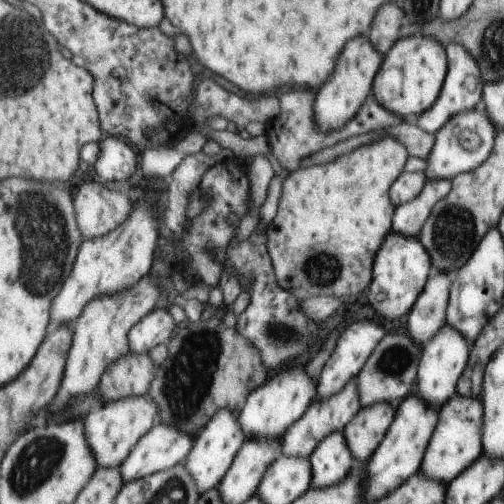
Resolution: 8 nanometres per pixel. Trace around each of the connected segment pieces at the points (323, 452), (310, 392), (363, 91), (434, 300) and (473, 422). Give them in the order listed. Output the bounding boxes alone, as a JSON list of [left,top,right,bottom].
[[310,430,356,488],[239,368,317,441],[315,38,381,132],[405,268,452,347],[421,394,484,484]]

